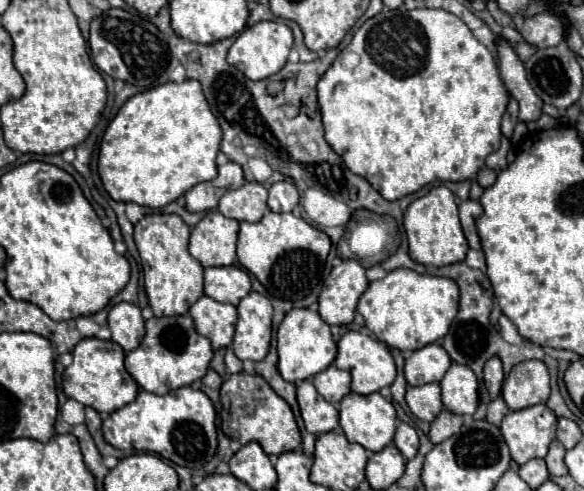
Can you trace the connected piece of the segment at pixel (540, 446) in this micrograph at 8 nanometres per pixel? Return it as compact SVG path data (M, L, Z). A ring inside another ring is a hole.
M533 405L519 411L509 411L503 417L501 433L511 449L511 457L523 465L529 459L543 459L547 455L549 443L555 439L555 427L551 429L539 429L537 427L537 415L541 415L547 407Z

